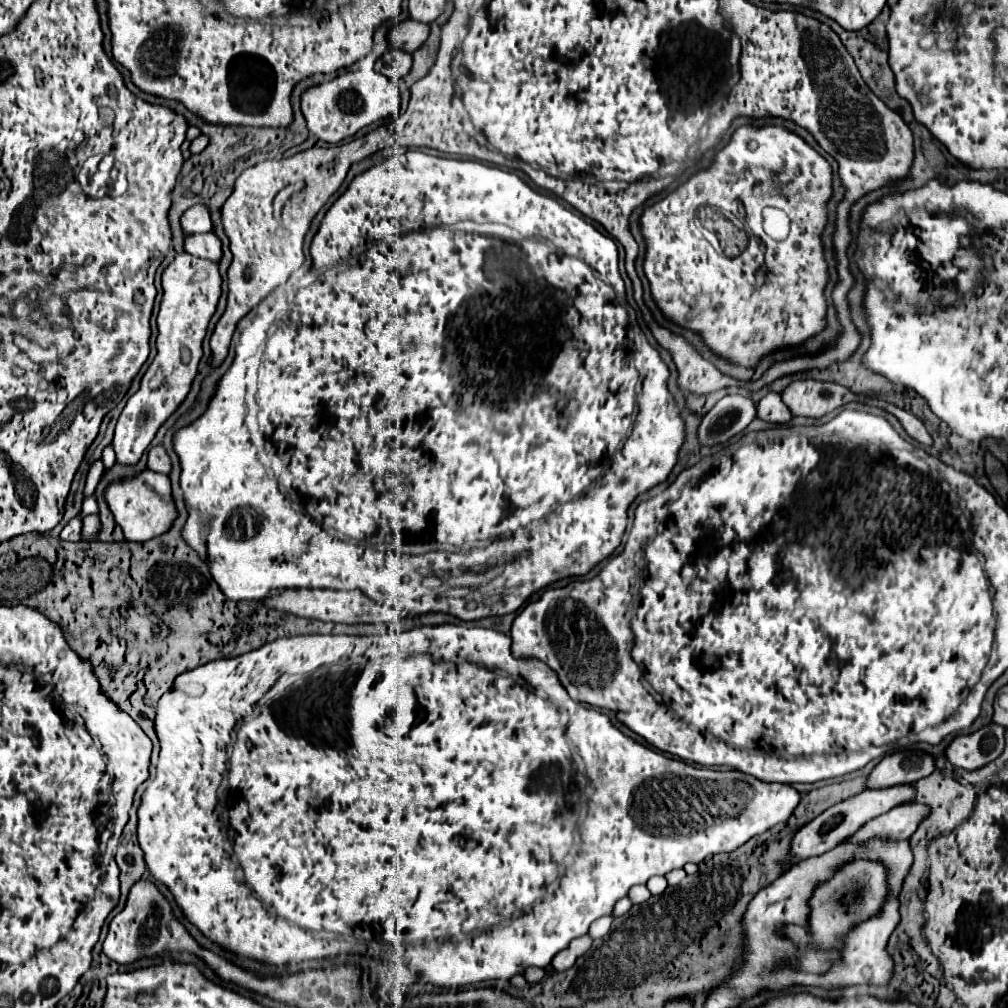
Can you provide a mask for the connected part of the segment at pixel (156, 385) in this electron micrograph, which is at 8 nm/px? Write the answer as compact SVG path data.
M180 253L162 273L164 297L158 311L158 339L156 339L156 357L150 363L148 371L140 381L140 389L128 399L122 409L116 431L114 431L114 449L116 461L136 463L144 449L154 439L158 427L176 411L190 391L190 383L196 375L198 361L202 357L202 339L206 335L210 317L216 311L220 299L222 277L218 273L218 263Z

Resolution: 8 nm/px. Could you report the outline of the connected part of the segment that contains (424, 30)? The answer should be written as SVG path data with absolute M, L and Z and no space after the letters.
M404 19L396 23L388 35L390 47L404 49L408 53L416 51L416 47L420 47L420 43L424 43L426 37L428 37L428 25L414 19Z

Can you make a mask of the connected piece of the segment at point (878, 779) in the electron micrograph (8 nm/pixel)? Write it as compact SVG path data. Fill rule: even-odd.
M906 749L884 757L868 775L866 789L886 789L920 781L934 771L934 759L928 753Z

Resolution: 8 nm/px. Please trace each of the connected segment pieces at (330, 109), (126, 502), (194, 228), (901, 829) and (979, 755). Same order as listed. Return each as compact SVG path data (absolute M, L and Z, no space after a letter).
M346 71L330 81L308 87L300 97L300 107L308 123L308 131L326 143L338 143L362 127L394 115L400 109L398 87L376 71Z
M144 469L134 477L124 477L124 479L108 483L104 491L104 499L128 541L148 541L152 539L152 535L160 535L168 531L168 527L176 519L170 493L172 491L170 491L168 475L156 473L152 469Z
M204 205L192 207L188 209L182 219L180 219L182 231L184 235L196 235L196 233L208 233L212 229L212 221L210 221L210 213Z
M898 805L888 813L864 823L854 835L846 839L846 843L862 845L874 837L882 837L888 841L902 841L914 835L920 819L924 817L924 807L916 805Z
M990 723L976 733L956 737L946 747L946 759L954 767L974 771L1000 757L1002 751L1004 751L1004 727Z

